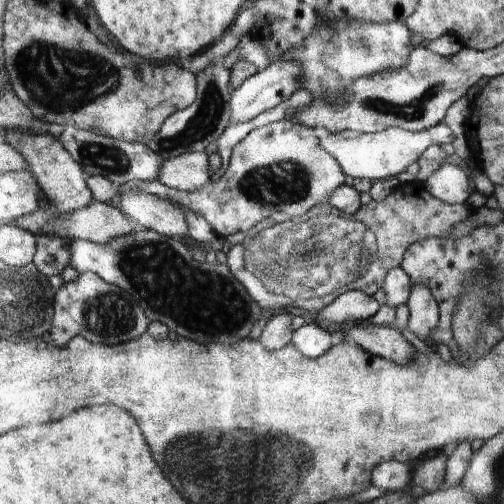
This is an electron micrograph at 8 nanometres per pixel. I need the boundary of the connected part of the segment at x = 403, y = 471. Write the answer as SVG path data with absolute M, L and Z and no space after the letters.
M386 462L372 472L372 486L385 491L404 491L411 487L413 472L410 464Z

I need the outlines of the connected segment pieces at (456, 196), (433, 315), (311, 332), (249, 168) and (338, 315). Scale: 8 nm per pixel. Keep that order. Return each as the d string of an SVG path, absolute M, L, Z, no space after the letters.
M450 163L439 167L424 183L433 197L448 204L464 204L472 194L466 171Z
M417 284L411 287L409 299L408 328L426 342L430 342L436 326L439 322L439 304L432 296L428 285Z
M305 323L293 332L291 342L305 357L317 357L334 345L327 329L315 323Z
M282 119L266 126L261 126L250 131L250 134L234 146L230 162L226 171L219 179L209 180L198 190L188 192L170 188L158 179L149 181L131 181L117 188L117 192L142 191L162 200L170 201L177 207L201 214L211 224L216 235L227 237L235 232L244 231L258 224L260 220L274 214L284 212L290 218L303 216L312 206L328 201L331 195L346 182L343 168L321 144L321 140L313 129L301 125L290 119Z
M352 289L344 292L323 308L321 315L326 321L340 324L342 322L368 323L380 307L381 304L376 301L374 295L367 295L360 289Z

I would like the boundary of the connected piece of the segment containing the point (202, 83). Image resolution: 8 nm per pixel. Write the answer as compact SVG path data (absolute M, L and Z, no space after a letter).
M222 63L210 64L204 72L196 76L197 98L190 107L176 111L163 123L158 134L147 145L160 156L162 160L171 159L184 153L204 151L224 132L229 122L228 82L231 82L231 69L226 69Z

